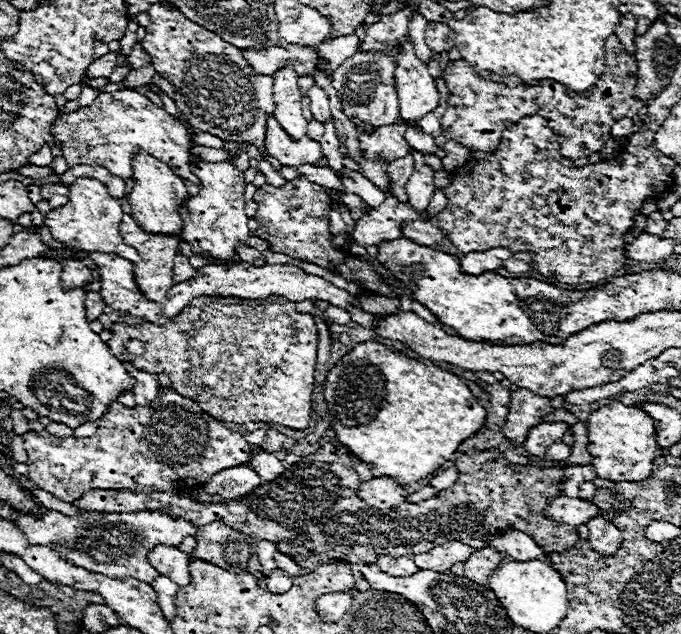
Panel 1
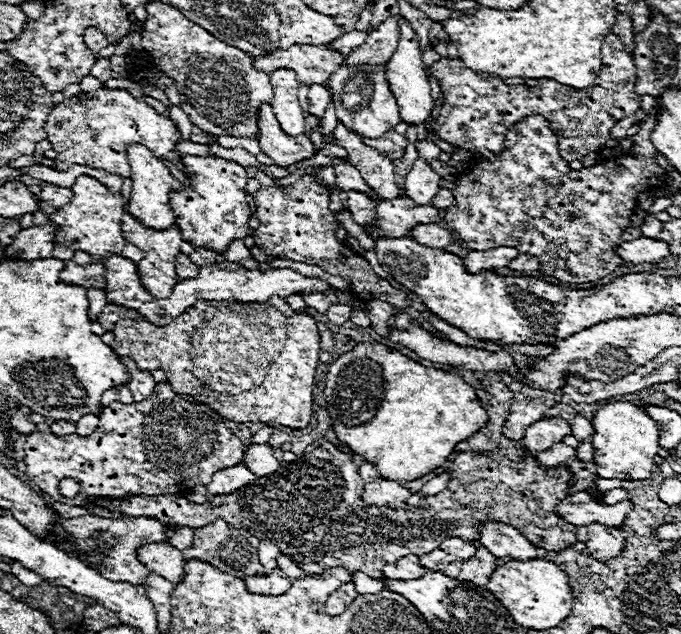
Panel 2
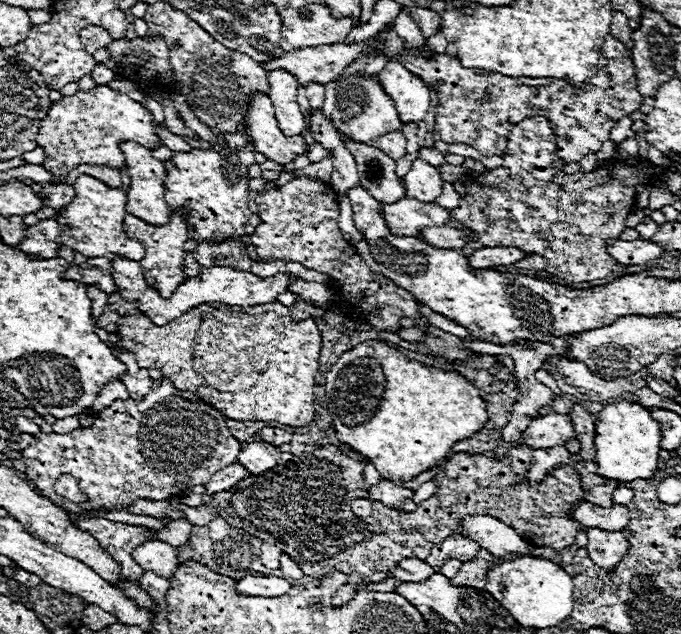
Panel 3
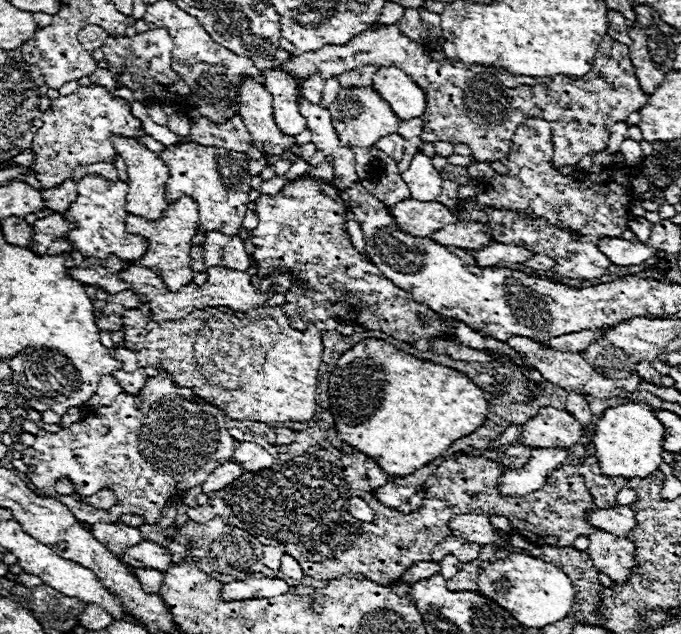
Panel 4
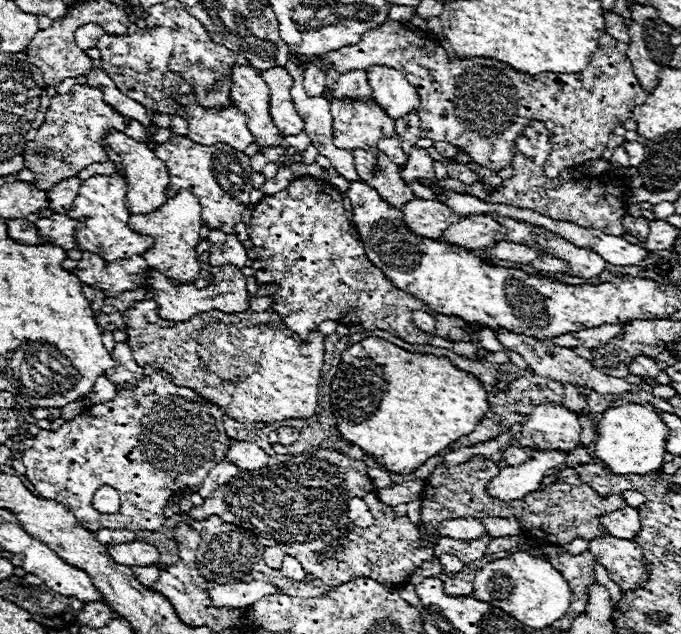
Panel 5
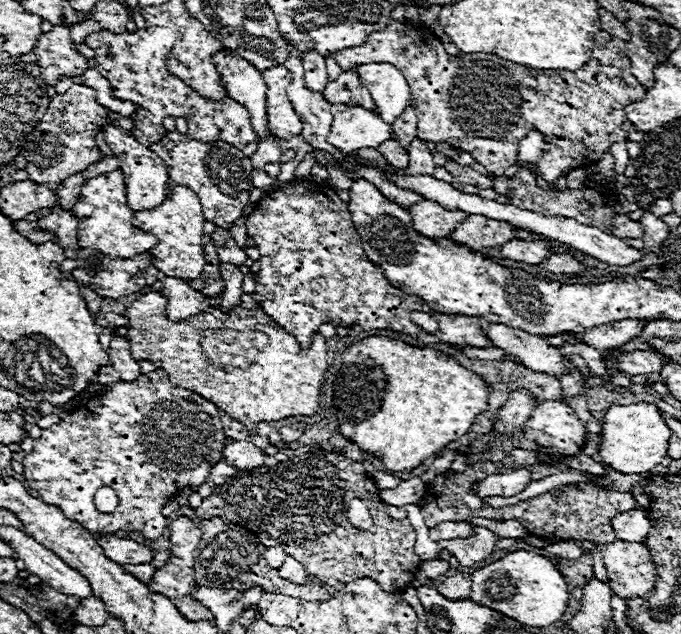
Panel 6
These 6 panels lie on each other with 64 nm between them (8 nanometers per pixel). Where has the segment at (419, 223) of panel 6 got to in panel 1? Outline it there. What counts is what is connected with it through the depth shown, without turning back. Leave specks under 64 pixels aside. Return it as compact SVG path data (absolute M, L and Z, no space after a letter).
M388 196L368 216L360 218L354 226L352 238L360 246L378 246L382 240L394 240L402 236L402 224L414 220L428 220L428 212L416 212L408 202L400 202Z

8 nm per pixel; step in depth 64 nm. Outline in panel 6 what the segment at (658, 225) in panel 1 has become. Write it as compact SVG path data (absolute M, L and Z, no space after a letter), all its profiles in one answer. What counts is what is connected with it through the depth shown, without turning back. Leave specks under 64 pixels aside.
M618 214L614 216L614 222L612 222L612 236L620 238L620 240L626 240L626 238L642 238L642 230L640 230L640 224L638 222L632 222L628 216L624 214Z

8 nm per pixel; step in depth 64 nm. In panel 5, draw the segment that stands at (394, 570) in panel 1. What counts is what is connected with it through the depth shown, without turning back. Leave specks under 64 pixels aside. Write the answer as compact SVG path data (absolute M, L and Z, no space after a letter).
M432 558L432 560L426 560L426 562L422 562L418 568L416 568L416 572L412 574L412 578L408 580L410 584L420 584L424 578L434 578L434 576L440 576L444 572L444 568L442 568L442 564L440 564L440 560L438 558Z

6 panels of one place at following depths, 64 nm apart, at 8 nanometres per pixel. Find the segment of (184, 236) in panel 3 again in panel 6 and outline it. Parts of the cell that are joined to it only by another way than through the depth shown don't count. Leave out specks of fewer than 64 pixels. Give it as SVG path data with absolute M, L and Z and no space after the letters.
M174 186L170 190L170 196L158 204L152 210L142 210L136 212L132 218L134 226L140 226L140 230L152 232L158 238L158 244L150 250L152 256L156 256L156 268L170 276L170 278L182 278L182 280L192 280L198 278L202 272L204 262L204 248L202 248L202 228L204 228L204 212L200 198L196 192L192 192L186 186Z

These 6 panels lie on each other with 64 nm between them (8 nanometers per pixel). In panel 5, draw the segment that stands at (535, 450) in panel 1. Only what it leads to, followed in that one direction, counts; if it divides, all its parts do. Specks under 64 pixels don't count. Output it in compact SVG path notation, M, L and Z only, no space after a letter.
M554 402L540 404L522 422L520 446L532 450L572 452L580 444L582 426L578 416Z

